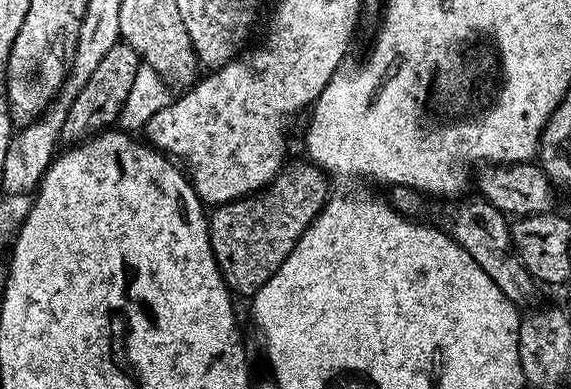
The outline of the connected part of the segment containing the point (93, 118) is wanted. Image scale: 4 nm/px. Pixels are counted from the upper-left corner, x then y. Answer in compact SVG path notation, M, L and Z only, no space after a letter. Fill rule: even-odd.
M124 41L117 42L100 59L100 64L92 72L88 84L80 88L76 100L72 100L68 116L64 116L61 141L66 144L77 144L111 129L121 119L124 100L128 100L128 92L132 92L132 83L136 80L139 65L140 59L135 50Z

